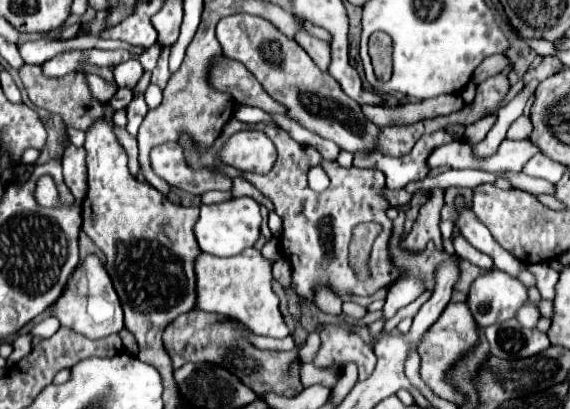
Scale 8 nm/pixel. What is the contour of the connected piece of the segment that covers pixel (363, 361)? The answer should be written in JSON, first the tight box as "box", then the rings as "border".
{"box":[313,324,377,382],"border":[[[321,324],[319,336],[321,348],[313,358],[313,364],[317,368],[341,372],[349,362],[353,362],[359,368],[359,382],[371,376],[377,358],[373,348],[363,342],[357,332],[339,324]]]}

